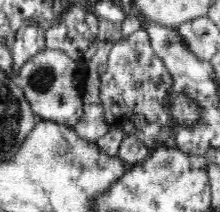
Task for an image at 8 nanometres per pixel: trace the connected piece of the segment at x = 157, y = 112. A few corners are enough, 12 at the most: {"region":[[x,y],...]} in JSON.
{"region":[[145,28],[118,41],[99,86],[109,130],[151,152],[173,124],[173,77]]}

